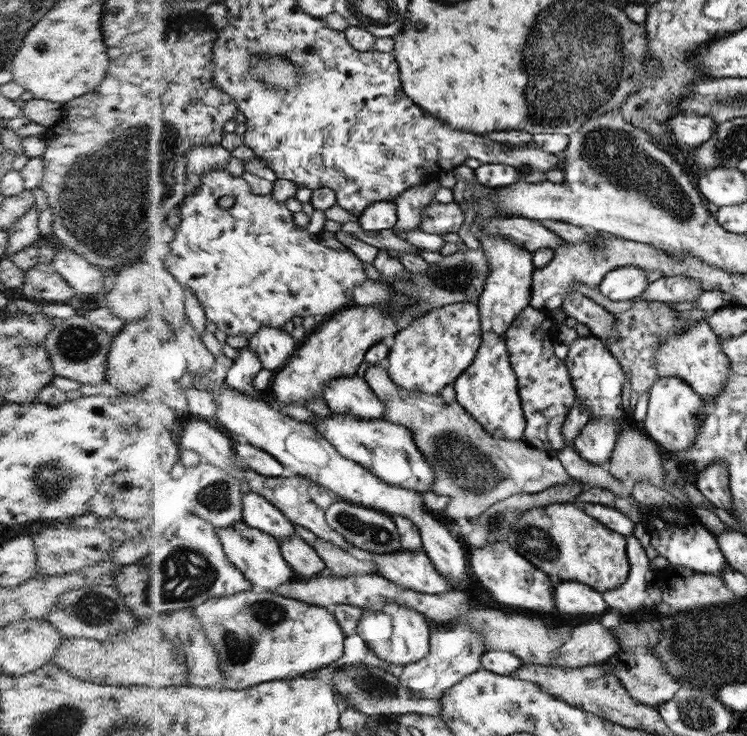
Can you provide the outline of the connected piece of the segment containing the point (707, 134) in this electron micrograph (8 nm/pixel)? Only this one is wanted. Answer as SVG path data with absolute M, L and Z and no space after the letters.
M688 112L678 113L670 120L674 142L679 146L700 146L712 137L716 125L708 116L696 116Z

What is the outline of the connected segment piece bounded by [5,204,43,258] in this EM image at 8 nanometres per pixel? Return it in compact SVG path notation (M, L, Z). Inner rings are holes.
M34 204L24 216L20 217L18 221L10 226L7 230L9 242L5 258L32 245L32 243L41 243L43 238L38 228L39 214L40 211L38 211Z

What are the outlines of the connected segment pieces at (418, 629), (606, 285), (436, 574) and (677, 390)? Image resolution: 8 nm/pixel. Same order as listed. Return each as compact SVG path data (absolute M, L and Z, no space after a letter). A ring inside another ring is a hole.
M390 602L384 608L365 609L361 615L359 633L364 636L370 648L385 661L404 666L429 656L431 624L421 611Z
M634 266L611 270L602 278L598 290L611 301L626 301L640 297L649 286L647 272Z
M417 551L371 554L378 563L379 574L403 588L426 594L450 593L457 587L437 570L429 555Z
M660 376L653 388L649 390L648 410L642 422L642 428L661 451L678 454L696 443L697 435L705 422L705 416L704 400L684 379Z

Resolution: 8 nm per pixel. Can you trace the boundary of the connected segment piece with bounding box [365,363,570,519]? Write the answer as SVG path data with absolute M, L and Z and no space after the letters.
M387 363L371 366L365 378L374 387L374 391L388 408L385 419L409 427L421 454L433 467L436 477L434 477L431 491L434 494L450 498L442 514L450 516L450 518L476 518L495 502L505 501L513 494L541 493L543 490L553 488L554 485L564 485L570 481L570 475L566 473L562 463L554 453L536 449L523 441L506 441L493 438L456 398L448 402L440 394L421 393L420 391L404 389L404 387L398 385L393 376L390 375Z

